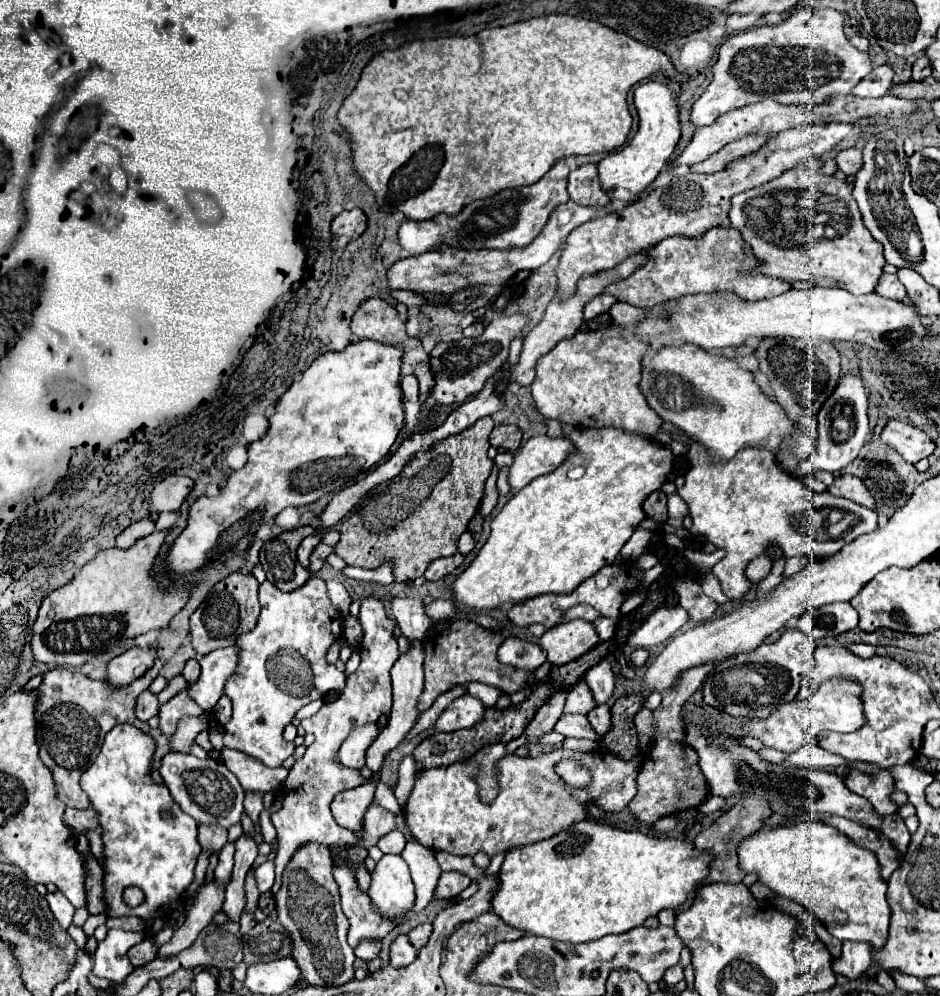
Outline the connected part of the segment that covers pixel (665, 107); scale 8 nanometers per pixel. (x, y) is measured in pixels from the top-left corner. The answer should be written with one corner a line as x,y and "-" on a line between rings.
649,81
635,89
635,107
639,113
639,131
621,149
605,155
599,161
599,181
611,199
631,203
669,163
671,153
679,141
679,103
669,85
663,81

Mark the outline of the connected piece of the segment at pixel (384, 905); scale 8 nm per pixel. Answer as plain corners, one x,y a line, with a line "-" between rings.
383,855
371,875
369,897
377,913
399,917
413,907
415,887
409,865
401,855

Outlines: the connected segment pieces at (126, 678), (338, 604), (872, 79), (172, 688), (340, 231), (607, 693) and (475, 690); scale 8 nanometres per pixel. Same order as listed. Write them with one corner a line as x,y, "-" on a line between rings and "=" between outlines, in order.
129,649
123,655
115,657
109,661
107,667
107,681
111,685
115,685
115,689
127,687
131,685
131,681
139,679
151,665
155,659
155,651
153,649
=
329,581
329,583
327,583
327,593
329,593
329,599
331,599
331,603
335,605
335,609
341,611
343,617
347,617
347,615
349,615
349,605
351,605
351,599
349,599
347,589
345,589
341,583
=
879,65
855,85
853,95
859,95
859,97
881,97
881,95
885,95
889,91
889,87
893,83
893,77
895,77
895,71
889,65
=
177,675
177,677
173,677
169,683
167,683
167,687
163,689
163,693
159,693
157,695
157,699
159,699
159,703
163,705
163,703
167,703
171,697
175,697
181,689
185,689
187,687
187,681
183,679
183,675
=
351,209
351,211
341,211
333,223
331,223
331,233
335,237
347,237
349,241
357,239
365,231
365,213
361,209
=
605,657
583,675
585,683
593,691
597,705
603,705
613,693
611,691
611,665
613,665
613,661
615,661
615,657
=
469,683
467,685
467,693
481,699
485,703
485,707
495,707
495,701
503,695
501,689
497,687
491,687
491,685
485,685
485,683

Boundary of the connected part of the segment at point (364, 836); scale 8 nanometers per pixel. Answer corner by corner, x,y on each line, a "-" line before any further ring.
371,803
365,817
363,817
363,829
361,829
361,843
365,849
371,849
377,845
381,837
391,833
397,825
397,815

